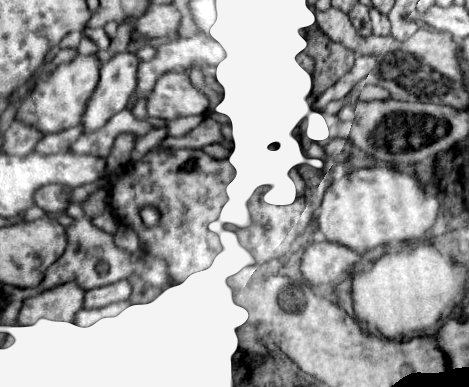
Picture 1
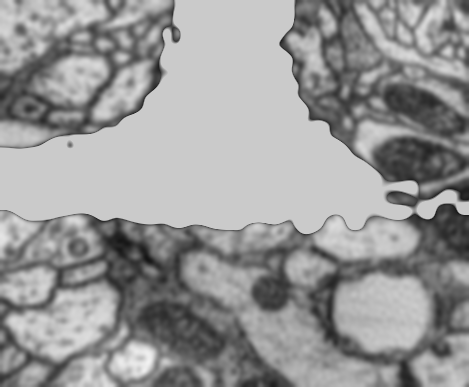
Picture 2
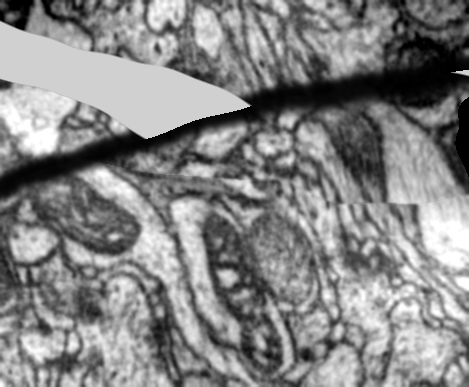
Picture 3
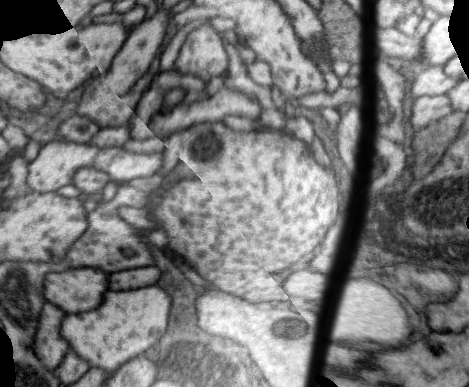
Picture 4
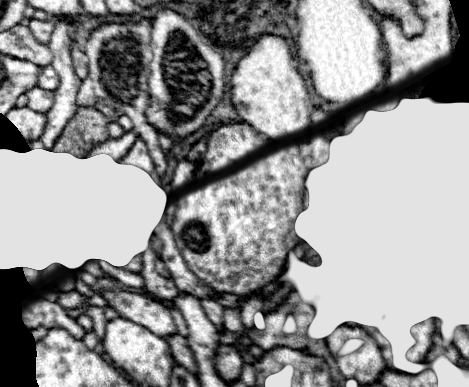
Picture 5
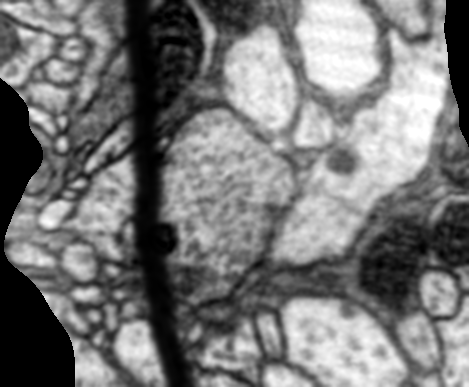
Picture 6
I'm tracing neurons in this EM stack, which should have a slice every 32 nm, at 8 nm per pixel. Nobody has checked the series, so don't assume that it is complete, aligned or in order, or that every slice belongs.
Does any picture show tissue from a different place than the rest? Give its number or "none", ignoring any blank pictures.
3

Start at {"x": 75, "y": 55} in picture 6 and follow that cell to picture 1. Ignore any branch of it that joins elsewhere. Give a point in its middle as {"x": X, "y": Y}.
{"x": 381, "y": 25}

